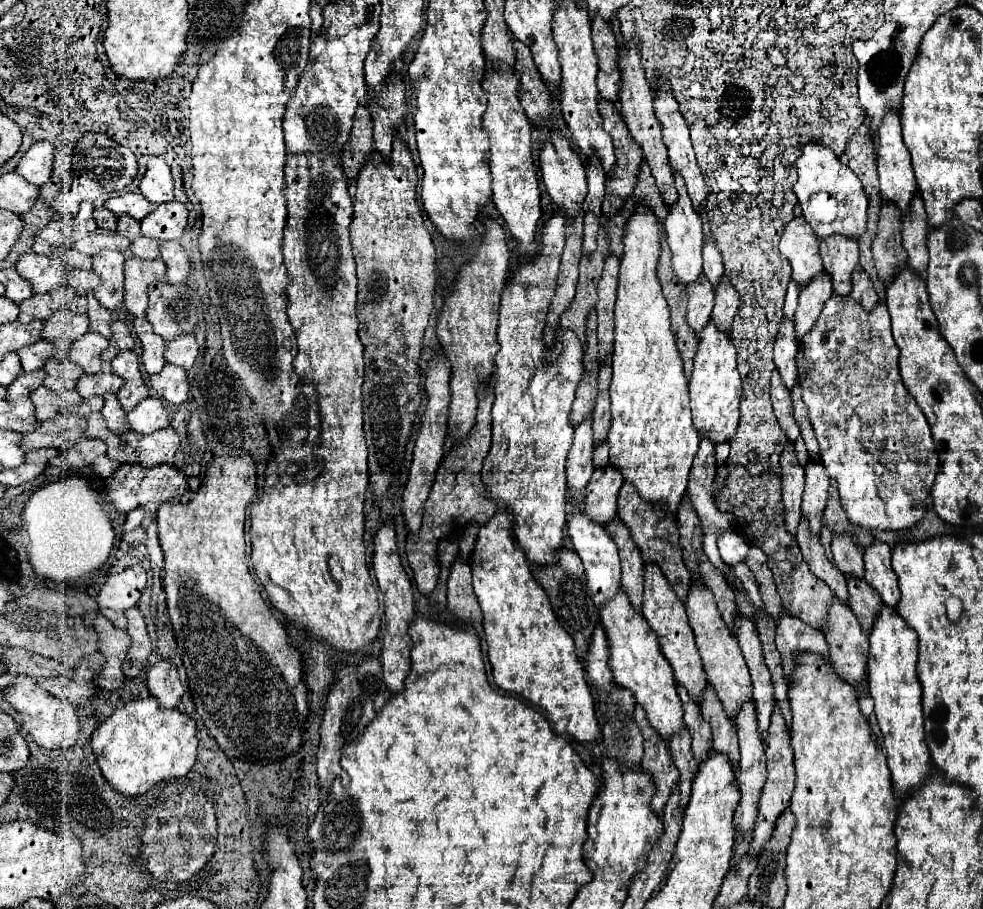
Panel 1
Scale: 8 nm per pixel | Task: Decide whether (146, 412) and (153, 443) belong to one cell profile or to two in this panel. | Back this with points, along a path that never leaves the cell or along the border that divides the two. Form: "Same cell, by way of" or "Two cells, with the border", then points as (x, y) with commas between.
Two cells, with the border (133, 431), (140, 434), (148, 435), (156, 433), (158, 430), (163, 430), (164, 428), (166, 428)

